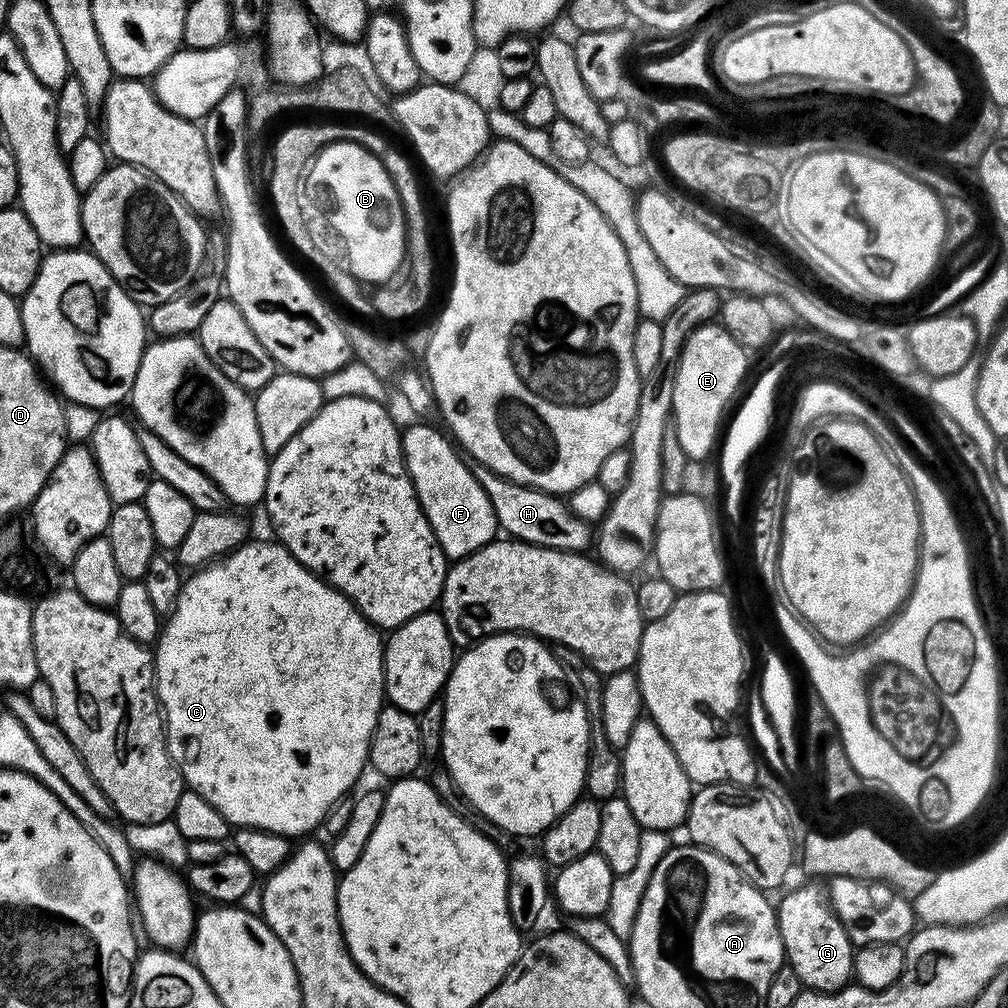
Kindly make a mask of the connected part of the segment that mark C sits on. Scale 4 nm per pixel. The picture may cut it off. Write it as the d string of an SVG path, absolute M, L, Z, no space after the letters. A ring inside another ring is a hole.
M252 538L252 539L249 539L249 540L248 540L248 541L247 541L247 542L245 542L245 543L243 543L243 544L241 544L241 545L240 545L240 547L238 547L238 548L235 548L235 549L234 549L234 550L233 550L233 551L232 551L232 552L230 552L230 553L228 553L228 555L227 555L227 556L221 556L221 557L220 557L220 559L219 559L219 560L213 560L213 561L212 561L212 563L210 563L210 564L206 564L206 565L203 565L203 566L201 566L201 567L199 567L199 568L197 568L197 569L195 569L195 571L193 571L193 572L192 572L192 573L191 573L191 575L189 575L189 576L192 576L192 577L190 577L190 578L189 578L189 580L188 580L188 577L187 577L187 579L185 579L185 580L184 580L184 581L183 581L183 583L181 583L181 585L180 585L180 593L179 593L179 594L178 594L178 596L177 596L177 600L176 600L176 604L175 604L175 605L174 605L174 606L173 606L173 608L172 608L172 611L171 611L171 612L169 612L169 613L168 613L168 614L167 614L167 616L166 616L166 619L165 619L165 620L164 620L164 621L163 621L163 624L162 624L162 627L161 627L161 629L160 629L160 634L159 634L159 637L158 637L158 639L157 639L157 641L156 641L156 643L155 643L155 645L154 645L154 659L155 659L155 661L156 661L156 696L157 696L157 697L158 697L158 698L159 698L159 700L160 700L160 706L161 706L161 709L162 709L162 715L163 715L163 717L164 717L164 722L165 722L165 725L166 725L166 739L167 739L167 742L168 742L168 752L169 752L169 754L170 754L170 755L171 755L171 756L172 756L172 760L173 760L173 761L174 761L174 763L175 763L175 764L176 764L176 765L178 765L178 767L179 767L179 768L180 768L180 772L181 772L181 774L182 774L182 775L183 775L183 776L184 776L184 782L185 782L185 785L187 785L187 787L188 787L188 788L189 788L189 789L191 789L191 791L193 791L193 792L197 792L197 793L198 793L198 794L202 794L202 798L206 798L206 802L210 802L210 806L214 806L214 807L215 807L215 808L216 808L216 809L217 809L217 810L218 810L218 814L222 814L222 815L223 815L223 816L225 816L225 817L226 817L226 818L227 818L227 819L228 819L228 822L229 822L229 825L232 825L232 826L235 826L235 827L236 827L236 828L261 828L261 829L262 829L262 830L263 830L263 832L273 832L273 833L274 833L274 834L278 834L278 835L279 835L279 836L287 836L287 837L289 837L289 838L297 838L297 837L296 837L296 836L300 836L300 835L301 835L301 836L300 836L300 837L303 837L303 836L304 836L304 835L305 835L305 834L308 834L308 833L304 833L304 834L303 834L303 832L308 832L308 831L310 831L310 830L311 830L311 828L317 828L317 829L319 829L319 828L320 828L320 827L321 827L321 825L323 825L323 822L324 822L324 815L325 815L325 814L327 814L327 813L328 813L328 811L329 811L329 810L330 810L330 809L331 809L331 808L332 808L332 807L333 807L333 806L334 806L334 802L338 802L338 801L339 801L339 800L340 800L340 799L342 799L342 798L343 798L343 796L346 796L346 795L349 795L349 793L351 793L351 792L352 792L352 791L353 791L353 790L352 790L352 789L351 789L351 788L352 788L352 787L354 787L354 786L355 786L355 784L356 784L356 779L358 779L358 778L359 778L359 776L360 776L360 775L362 775L362 774L363 774L363 772L364 772L364 768L365 768L365 772L366 772L366 765L367 765L367 764L368 764L368 751L369 751L369 750L370 750L370 742L371 742L371 741L372 741L372 735L373 735L373 734L374 734L374 726L375 726L375 725L376 725L376 723L377 723L377 722L378 722L378 714L379 714L379 713L380 713L380 709L381 709L381 708L383 708L383 707L385 707L385 704L386 704L386 697L385 697L385 694L384 694L384 645L385 645L385 641L384 641L384 640L383 640L383 639L382 639L382 636L381 636L381 633L380 633L380 632L379 632L379 631L377 631L377 629L376 629L376 628L375 628L375 627L374 627L374 626L373 626L373 624L371 624L371 622L370 622L370 621L368 621L368 619L367 619L367 618L365 618L365 616L363 616L363 614L362 614L362 613L360 613L360 612L359 612L359 610L357 610L357 609L356 609L356 605L355 605L355 604L351 604L351 602L349 602L349 600L347 600L347 598L345 598L345 596L343 596L343 595L342 595L342 593L341 593L341 592L339 592L339 591L338 591L338 590L337 590L337 589L336 589L336 588L334 588L334 587L332 587L332 585L330 585L330 584L327 584L327 582L326 582L326 581L325 581L325 580L322 580L322 579L320 579L320 577L318 577L318 576L315 576L315 575L314 575L314 574L313 574L313 572L311 572L311 570L310 570L310 569L309 569L309 568L307 568L307 567L306 567L306 566L302 566L302 565L301 565L301 564L300 564L300 563L299 563L299 562L297 562L297 561L296 561L296 560L295 560L295 558L294 558L294 557L292 557L292 555L291 555L291 554L290 554L290 550L289 550L289 549L288 549L288 548L285 548L285 547L284 547L284 545L283 545L283 544L281 544L281 543L279 543L279 542L273 542L273 541L272 541L272 540L271 540L271 539L269 539L269 540L270 540L270 541L268 541L268 540L255 540L255 538Z

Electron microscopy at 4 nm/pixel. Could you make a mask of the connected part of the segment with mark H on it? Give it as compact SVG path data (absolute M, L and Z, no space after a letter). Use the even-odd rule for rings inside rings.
M474 459L467 461L472 478L486 490L486 498L490 498L490 506L494 506L497 525L504 528L514 540L525 540L527 544L537 544L543 548L553 548L563 552L583 553L594 544L594 528L589 521L578 518L567 503L564 504L559 495L544 492L540 488L531 488L525 484L515 484L494 470L482 466L482 462Z

